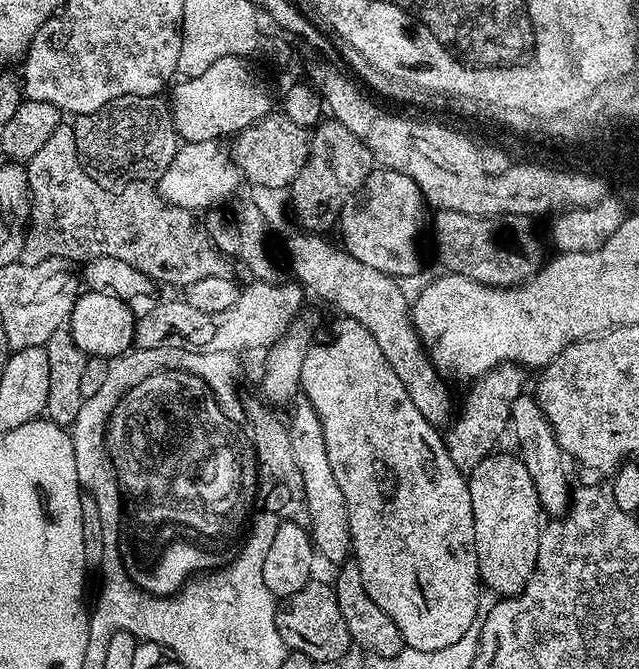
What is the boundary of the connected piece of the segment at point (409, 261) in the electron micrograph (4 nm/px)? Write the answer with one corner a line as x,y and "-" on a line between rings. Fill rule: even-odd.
377,167
368,175
359,195
339,213
344,251
358,258
358,262
366,262
366,266
374,266
374,270
382,270
388,276
418,275
424,264
424,256
420,253
424,208
426,201
420,188
406,178
406,174
395,172
393,168

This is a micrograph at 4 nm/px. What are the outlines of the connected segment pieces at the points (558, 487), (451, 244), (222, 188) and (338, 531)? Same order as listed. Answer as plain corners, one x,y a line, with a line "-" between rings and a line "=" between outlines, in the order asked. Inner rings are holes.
521,394
512,403
510,424
513,434
515,432
520,442
518,454
535,484
541,511
551,519
560,519
571,504
572,485
570,486
568,480
568,470
565,464
567,461
564,452
558,446
557,439
554,438
549,420
533,395
=
437,211
436,215
436,244
440,247
440,256
449,273
457,276
468,276
483,284
489,284
491,288
510,288
514,284
522,284
532,279
540,271
545,263
546,255
540,247
542,240
539,235
533,240
516,240
518,252
500,252
496,246
496,240
472,240
476,238
476,232
482,230
482,224
486,224
486,216
478,216
480,226
476,226
476,216
462,214
461,212
=
215,140
202,141
197,144
185,143
177,151
174,162
164,171
158,181
160,197
179,208
201,210
224,200
242,183
241,169
237,167
232,156
219,148
=
301,402
287,425
288,437
292,439
292,453
294,462
302,474
304,483
304,501
312,515
310,535
313,547
320,555
334,562
345,563
351,555
352,535
349,533
349,512
342,490
335,481
334,472
330,467
329,455
326,454
325,435
322,434
320,416
314,411
312,405

